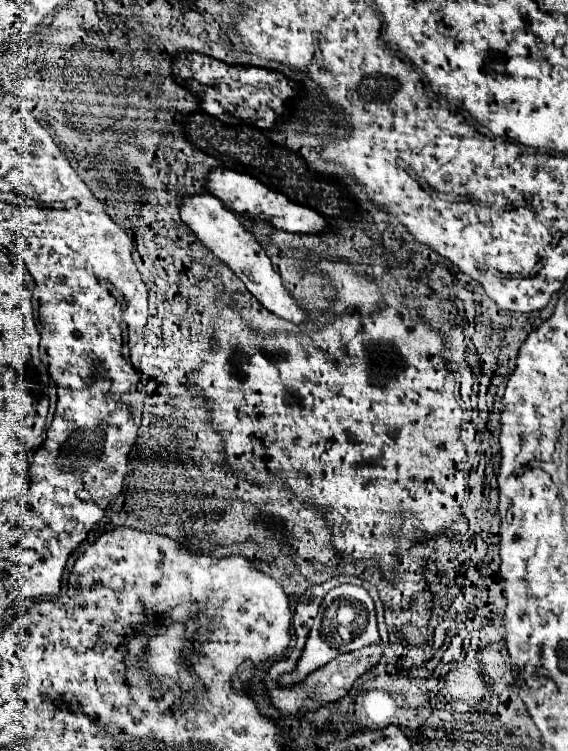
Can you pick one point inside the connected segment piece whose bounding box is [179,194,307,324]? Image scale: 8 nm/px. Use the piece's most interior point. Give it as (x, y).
(220, 232)

